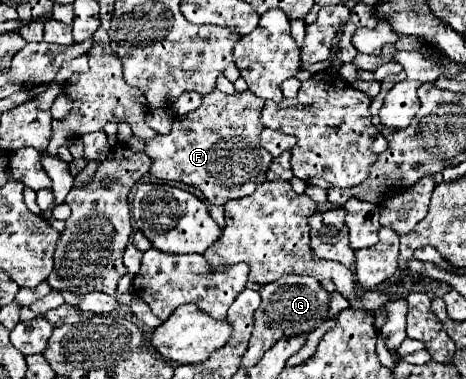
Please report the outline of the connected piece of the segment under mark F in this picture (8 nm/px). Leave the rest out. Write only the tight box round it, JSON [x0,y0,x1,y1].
[146,90,272,204]

